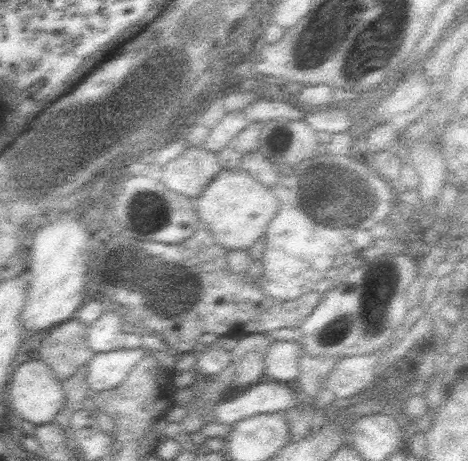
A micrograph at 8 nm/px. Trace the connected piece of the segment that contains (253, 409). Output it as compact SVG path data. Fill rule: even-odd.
M263 379L234 398L226 398L214 412L212 419L232 428L238 422L258 414L289 412L305 397L288 383Z

